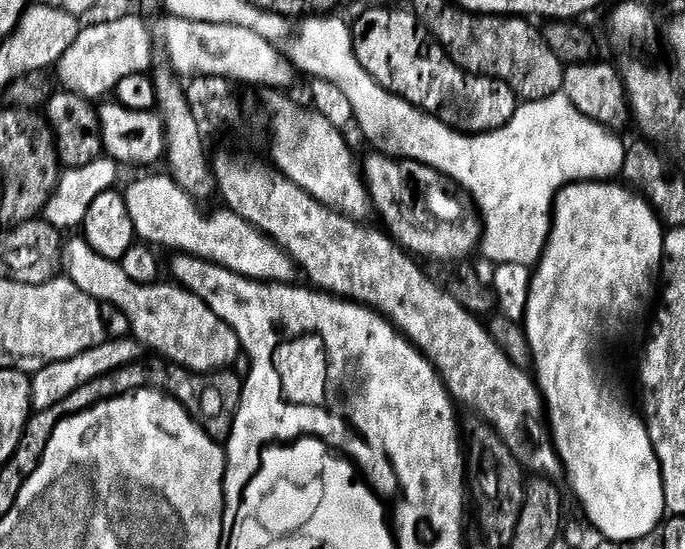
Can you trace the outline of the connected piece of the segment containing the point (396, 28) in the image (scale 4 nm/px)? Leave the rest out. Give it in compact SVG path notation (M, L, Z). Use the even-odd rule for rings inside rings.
M372 8L369 12L362 13L352 24L352 41L354 42L354 50L356 51L358 62L362 62L362 70L366 70L366 74L370 74L370 78L374 78L374 82L381 84L387 92L393 92L396 96L402 97L406 102L410 102L413 106L419 108L421 112L426 112L429 116L438 118L445 126L454 129L455 132L465 134L497 132L499 128L506 126L506 122L510 122L510 118L516 113L518 97L514 89L510 86L506 86L506 82L502 82L501 80L491 80L488 76L474 76L472 73L465 72L464 69L458 67L455 62L449 58L448 52L441 44L429 36L428 29L420 24L420 19L417 18L415 12L411 10L405 10L405 12L403 12L400 8Z

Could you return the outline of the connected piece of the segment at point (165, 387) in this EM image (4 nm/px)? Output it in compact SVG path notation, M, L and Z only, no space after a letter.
M159 362L160 364L144 363L127 364L110 374L102 374L102 378L94 378L94 382L86 382L86 386L81 386L78 390L74 390L74 394L69 394L68 397L62 398L62 402L58 402L49 408L33 411L28 418L28 425L24 427L24 436L20 439L22 456L25 456L28 460L33 459L32 461L43 457L48 445L48 439L54 434L58 422L62 422L67 416L85 412L107 400L113 400L119 396L137 392L140 388L153 387L169 394L179 394L178 399L185 408L189 408L198 398L208 398L206 404L200 404L202 408L195 408L191 412L192 417L205 430L213 434L220 434L219 432L227 433L231 429L236 417L236 411L240 408L240 399L244 389L243 379L239 375L236 377L232 370L217 370L215 372L197 374L187 368L173 366L168 362Z

